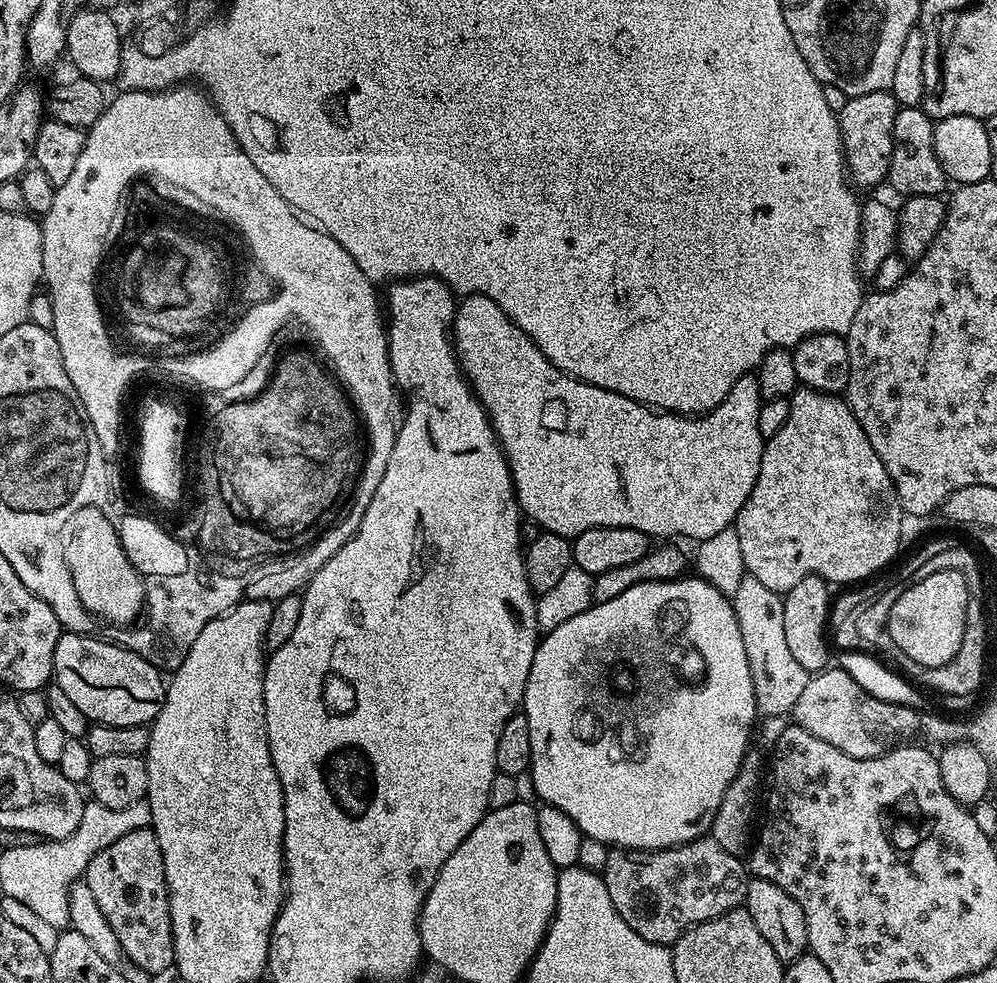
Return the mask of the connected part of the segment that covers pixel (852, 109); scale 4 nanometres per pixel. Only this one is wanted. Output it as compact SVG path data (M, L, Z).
M887 91L851 97L838 113L840 137L844 143L844 163L851 183L857 189L872 188L887 181L894 150L892 131L897 111L896 99L891 91Z

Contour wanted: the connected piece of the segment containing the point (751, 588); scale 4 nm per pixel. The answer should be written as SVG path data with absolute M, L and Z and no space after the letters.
M745 575L741 585L738 586L736 595L731 597L738 618L739 629L742 630L742 640L746 645L747 661L751 664L751 676L754 678L756 709L764 717L786 716L798 702L798 697L806 690L806 683L811 680L804 666L799 665L794 659L794 654L787 647L785 622L783 615L785 606L783 595L774 590L769 590L758 578Z

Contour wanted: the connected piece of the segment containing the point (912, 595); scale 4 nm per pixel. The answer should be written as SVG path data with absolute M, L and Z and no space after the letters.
M941 570L929 577L920 576L911 585L905 587L904 593L890 610L888 629L890 638L898 642L902 650L914 662L929 668L942 666L958 654L962 646L962 634L966 630L968 617L968 588L966 578L961 572Z

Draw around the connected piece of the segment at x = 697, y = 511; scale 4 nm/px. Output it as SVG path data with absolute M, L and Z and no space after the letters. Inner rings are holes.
M468 294L459 301L454 321L454 347L456 359L464 370L464 375L473 392L488 411L488 421L500 439L500 449L508 459L512 481L516 487L516 501L520 504L521 513L527 519L538 522L545 532L553 532L559 536L575 538L586 530L595 528L633 528L642 530L650 538L656 536L689 536L692 542L708 540L716 536L718 530L726 530L736 523L736 516L742 510L746 498L750 498L750 490L754 490L754 482L758 478L758 470L762 462L762 454L766 443L765 433L760 433L760 404L762 397L755 375L749 374L738 378L738 382L730 390L730 394L721 404L710 412L698 416L682 416L675 412L656 411L647 404L639 404L622 394L614 394L605 388L587 384L585 380L577 380L563 372L555 364L549 362L546 354L533 340L515 324L498 306L498 302L490 302L490 298Z

